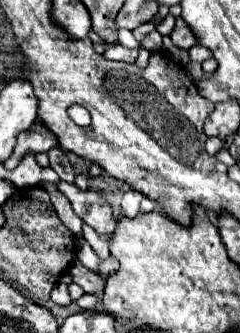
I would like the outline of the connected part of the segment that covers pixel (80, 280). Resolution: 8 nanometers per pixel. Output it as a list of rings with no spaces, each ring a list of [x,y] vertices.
[[[79,260],[73,262],[73,266],[69,268],[69,274],[73,278],[75,284],[79,284],[87,294],[97,294],[97,292],[103,292],[103,286],[105,286],[105,276],[99,276],[91,270],[87,270]]]

